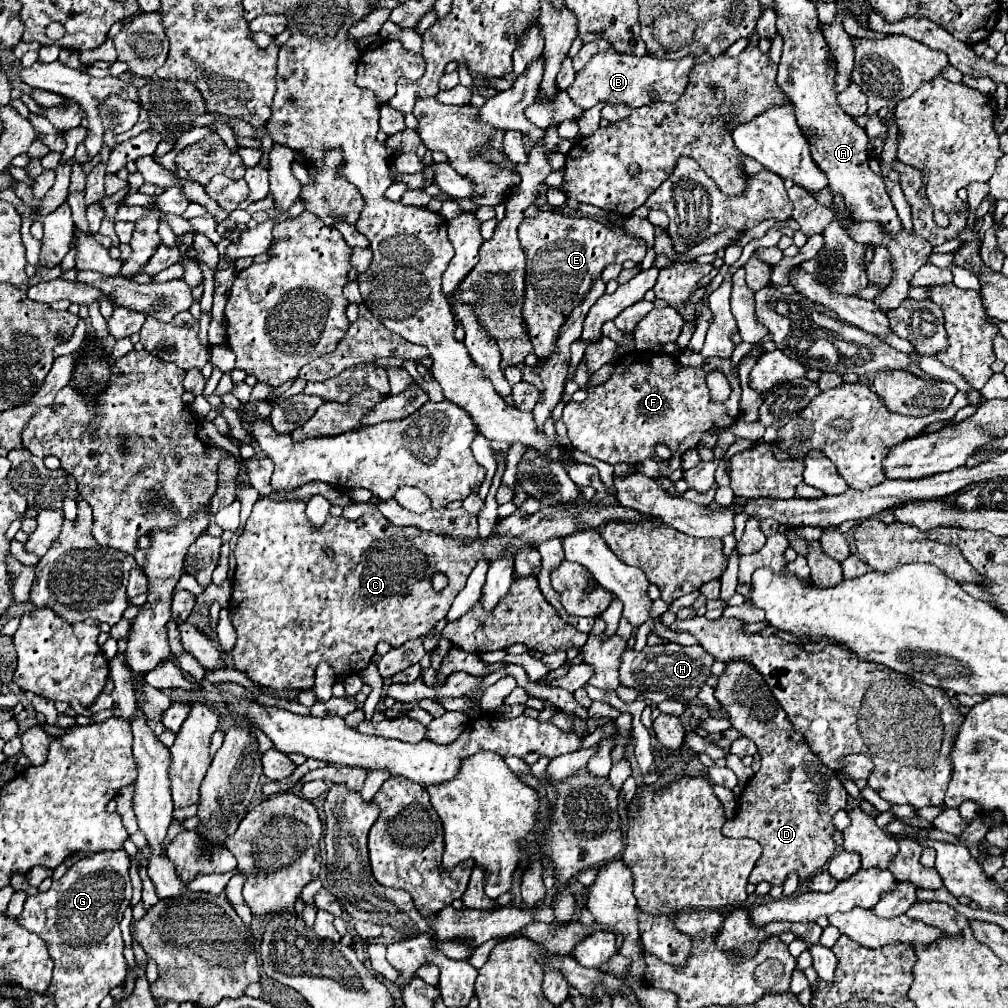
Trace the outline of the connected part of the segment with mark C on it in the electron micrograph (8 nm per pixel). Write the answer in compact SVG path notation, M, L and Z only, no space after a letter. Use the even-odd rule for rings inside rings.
M259 498L247 518L245 532L235 546L237 570L229 602L231 622L237 632L237 642L231 650L233 664L255 684L271 690L313 688L315 668L319 662L329 662L335 674L359 674L371 662L377 642L385 640L397 648L411 638L425 636L441 618L445 618L481 556L493 560L493 556L509 552L517 554L521 544L541 544L551 538L561 538L565 532L573 532L573 524L577 524L577 520L581 520L581 524L589 524L589 528L597 528L597 524L605 524L609 520L647 518L649 516L641 516L641 512L621 506L597 510L589 508L589 504L581 504L577 512L565 512L565 508L543 508L531 516L515 512L513 516L499 520L499 536L491 536L485 544L481 540L475 540L473 544L457 544L455 540L445 540L445 536L421 532L419 528L393 526L381 516L381 512L365 514L357 522L329 516L327 524L315 530L307 522L305 502ZM325 548L333 548L333 556L327 556ZM433 572L443 572L447 576L449 584L443 592L433 592L429 584L429 576L433 576Z

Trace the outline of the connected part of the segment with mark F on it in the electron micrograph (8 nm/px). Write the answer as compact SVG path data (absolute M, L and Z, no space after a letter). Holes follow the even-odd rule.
M633 352L633 354L625 356L623 360L615 362L615 372L605 384L601 384L597 388L587 388L589 396L585 402L579 402L579 404L569 402L563 410L563 422L567 426L567 436L573 444L573 448L589 454L593 458L599 458L611 466L619 464L619 462L639 464L645 458L651 458L655 454L655 444L659 440L663 440L675 454L681 440L689 432L707 432L707 430L731 426L739 416L741 386L739 386L737 372L733 372L731 360L709 358L707 362L709 364L705 368L689 368L689 366L679 368L677 362L673 360L673 356L659 356L659 354L651 354L651 352ZM713 370L721 370L731 384L731 396L723 404L711 404L711 394L705 384L707 374Z

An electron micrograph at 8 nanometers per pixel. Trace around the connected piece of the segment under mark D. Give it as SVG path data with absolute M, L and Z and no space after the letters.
M743 660L727 662L727 668L719 676L719 682L715 686L715 698L719 700L723 710L727 710L733 728L737 728L743 736L751 738L761 754L761 770L745 784L739 796L737 812L723 824L721 832L727 838L753 838L761 844L763 852L755 864L755 870L749 874L749 884L759 884L759 872L763 872L763 880L771 886L781 886L789 872L797 872L801 882L805 882L809 876L815 876L815 872L819 872L835 852L835 842L831 840L831 834L835 832L833 816L835 812L845 810L847 792L837 780L835 772L825 768L821 760L813 756L805 738L793 730L793 724L789 722L785 710L773 698L771 688L753 664Z

